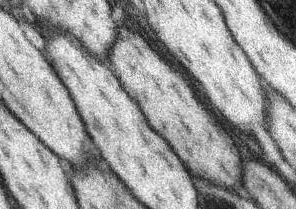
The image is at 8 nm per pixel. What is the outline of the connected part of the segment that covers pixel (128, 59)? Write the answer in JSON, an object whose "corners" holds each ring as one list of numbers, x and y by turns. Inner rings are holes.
{"corners":[[128,32,124,38,118,36,107,59,114,66,115,76,118,76,124,92,140,106,148,126,168,142,192,177,198,176,208,180,208,184,242,193,243,148,237,147,235,140,206,110,194,88,180,72,176,72,156,50,152,50,152,46,138,32]]}

